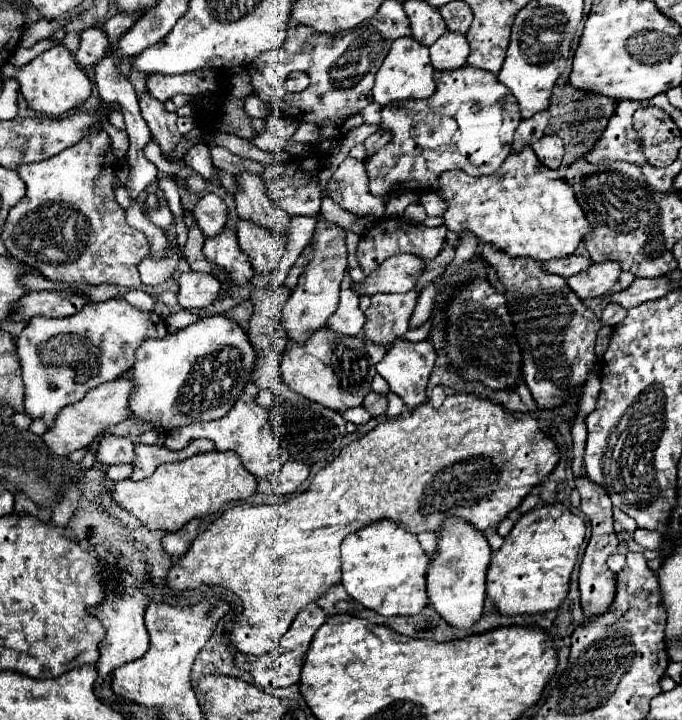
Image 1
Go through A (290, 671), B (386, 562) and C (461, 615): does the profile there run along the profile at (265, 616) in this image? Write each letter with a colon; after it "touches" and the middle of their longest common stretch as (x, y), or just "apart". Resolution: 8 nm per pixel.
A: touches (281, 638)
B: touches (364, 527)
C: touches (461, 519)

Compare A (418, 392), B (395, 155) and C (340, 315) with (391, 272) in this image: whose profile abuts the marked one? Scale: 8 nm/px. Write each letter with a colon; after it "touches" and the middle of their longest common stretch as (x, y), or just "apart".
A: apart
B: apart
C: touches (353, 289)

